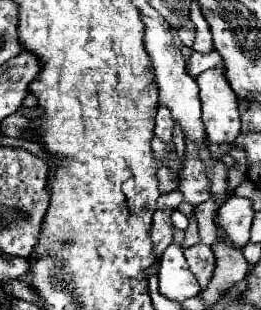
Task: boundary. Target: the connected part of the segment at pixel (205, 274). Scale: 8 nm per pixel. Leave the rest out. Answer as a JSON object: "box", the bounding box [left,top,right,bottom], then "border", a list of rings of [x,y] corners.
{"box":[184,244,214,286],"border":[[[196,244],[190,248],[184,248],[184,256],[186,256],[190,272],[196,276],[198,284],[206,286],[212,278],[212,270],[214,270],[214,254],[212,254],[210,246]]]}

